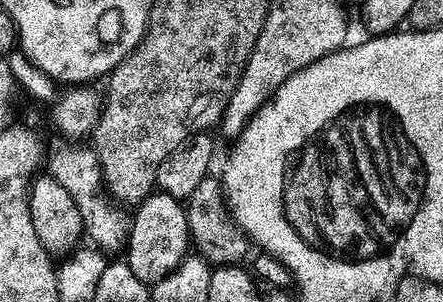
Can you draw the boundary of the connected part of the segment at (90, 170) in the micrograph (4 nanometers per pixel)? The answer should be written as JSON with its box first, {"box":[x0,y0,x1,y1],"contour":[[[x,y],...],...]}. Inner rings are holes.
{"box":[49,148,131,250],"contour":[[[94,148],[87,149],[63,149],[60,153],[50,154],[49,165],[51,169],[49,176],[57,179],[69,195],[77,203],[77,211],[81,211],[83,228],[86,236],[91,236],[90,244],[98,247],[100,250],[107,249],[122,250],[127,244],[127,237],[131,233],[131,217],[128,210],[124,208],[119,201],[109,196],[107,189],[103,184],[103,170],[99,168],[99,156]]]}

